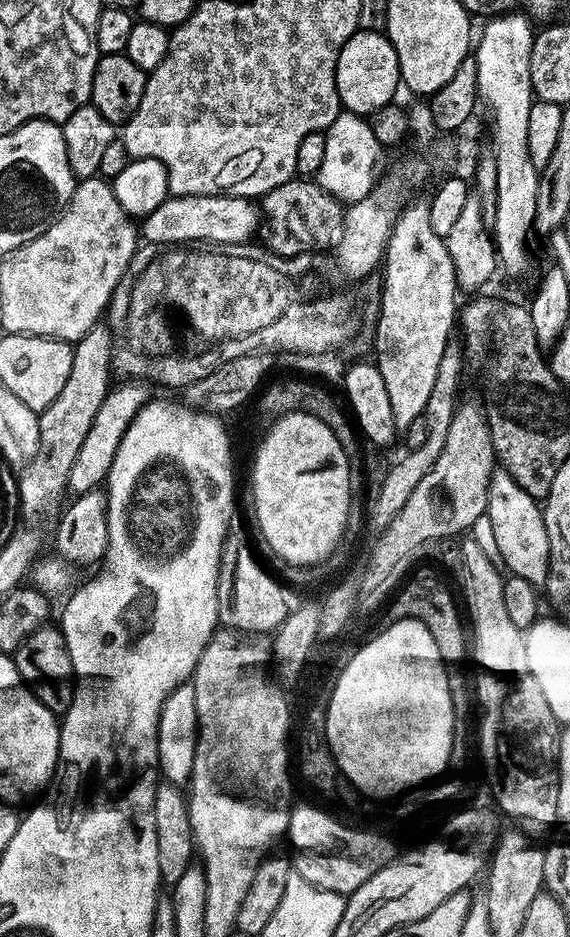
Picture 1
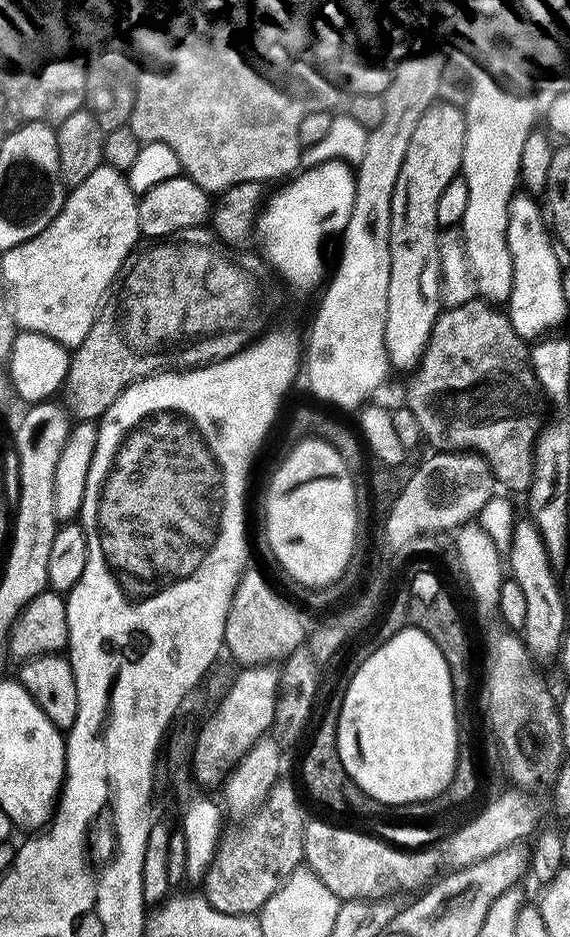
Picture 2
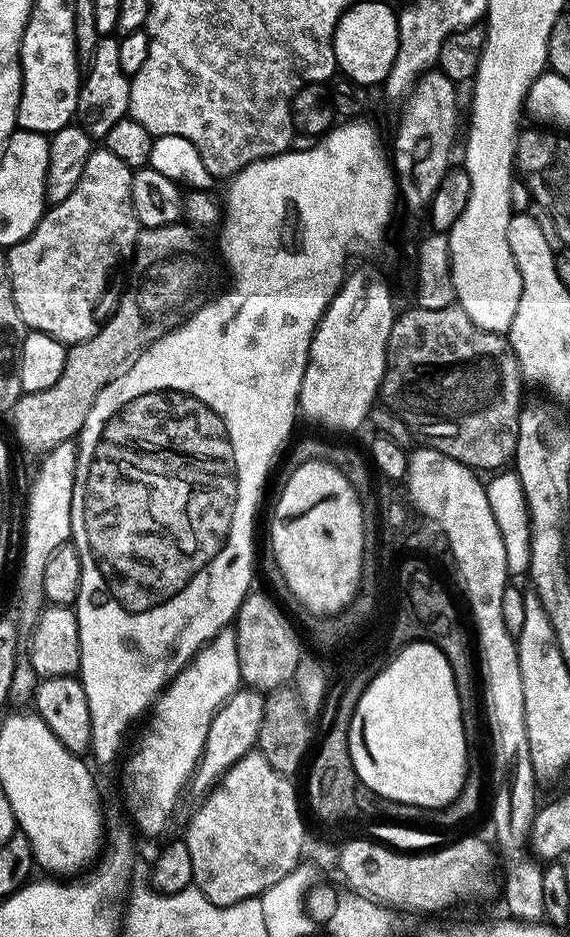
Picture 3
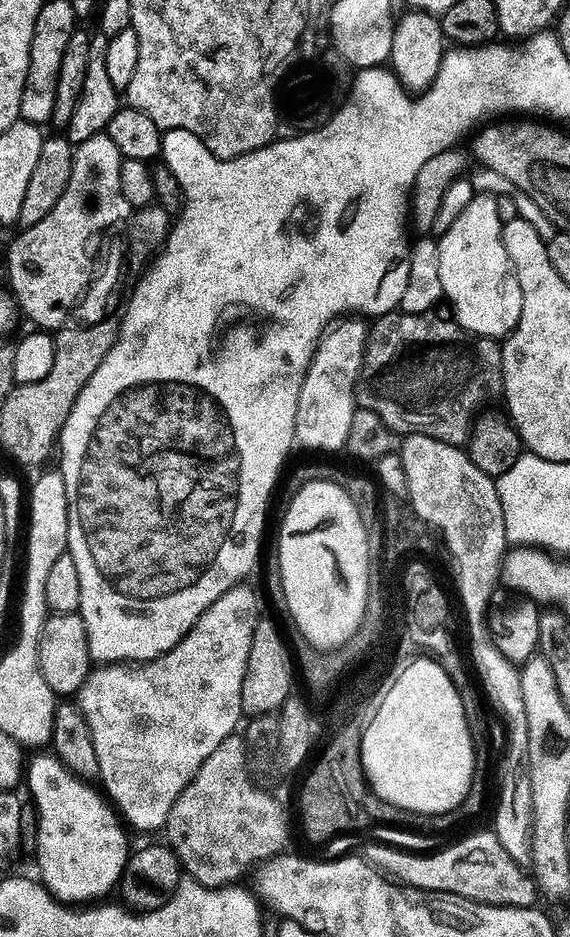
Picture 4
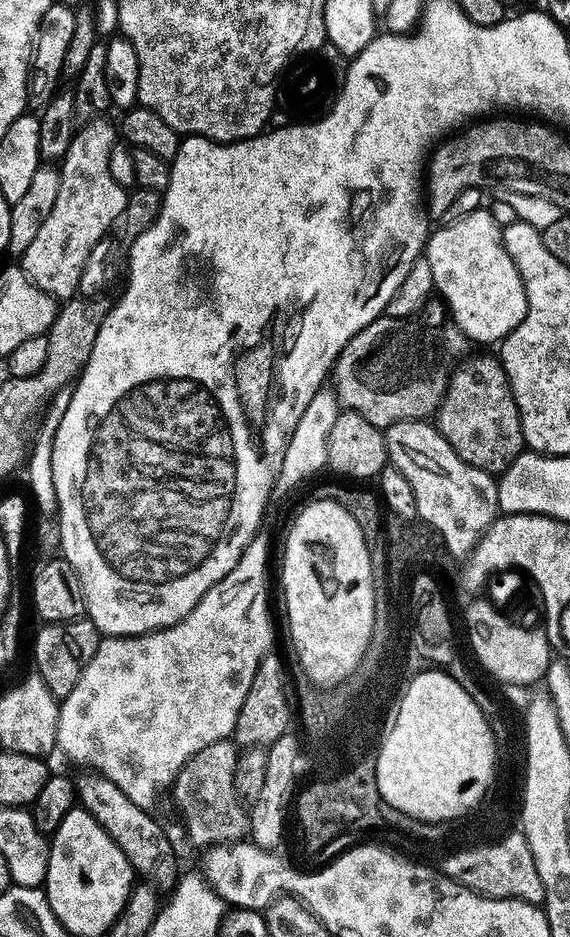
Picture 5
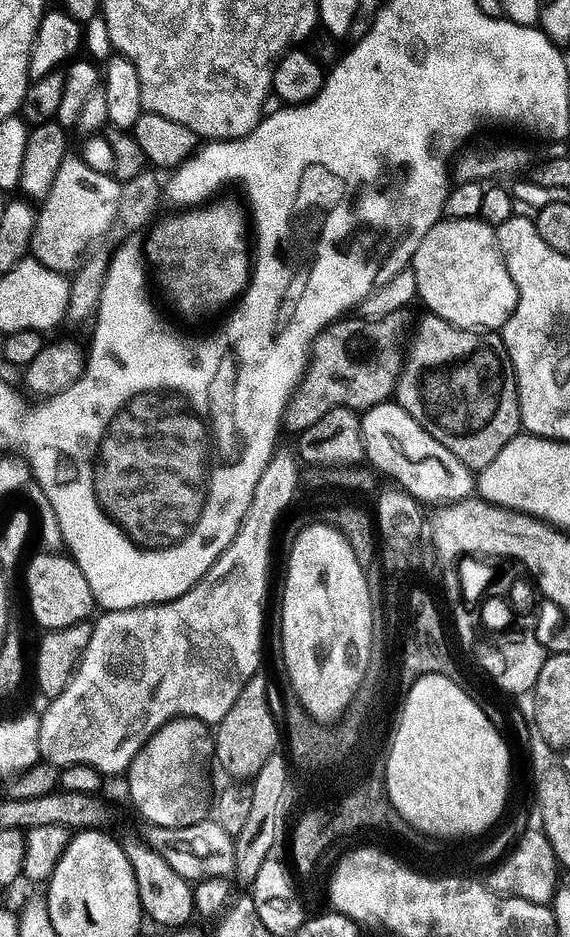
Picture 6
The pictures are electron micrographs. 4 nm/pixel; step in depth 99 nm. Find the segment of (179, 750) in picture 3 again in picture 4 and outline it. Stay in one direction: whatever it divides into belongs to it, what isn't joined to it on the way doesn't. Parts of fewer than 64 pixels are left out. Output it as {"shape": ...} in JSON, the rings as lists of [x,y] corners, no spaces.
{"shape":[[[248,587],[232,588],[222,594],[222,598],[202,614],[198,626],[194,626],[184,641],[161,660],[139,666],[109,664],[97,667],[78,694],[82,714],[86,714],[86,722],[90,722],[90,734],[94,734],[100,780],[129,829],[163,833],[179,796],[218,746],[237,735],[239,728],[236,727],[240,719],[245,719],[242,686],[246,682],[250,646],[254,646],[254,630],[262,619],[260,600],[255,590]]]}

